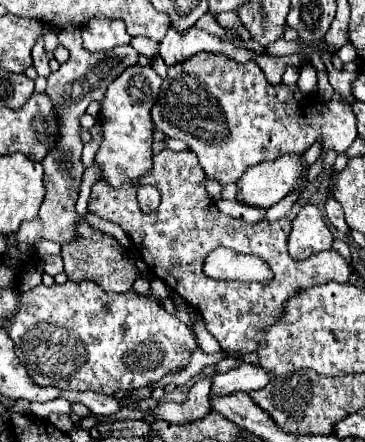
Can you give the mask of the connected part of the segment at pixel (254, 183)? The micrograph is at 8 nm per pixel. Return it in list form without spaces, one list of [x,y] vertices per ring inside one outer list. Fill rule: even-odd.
[[[280,156],[280,160],[248,168],[236,182],[236,200],[246,206],[270,208],[290,192],[300,174],[302,156],[300,160],[296,160],[296,156]]]

